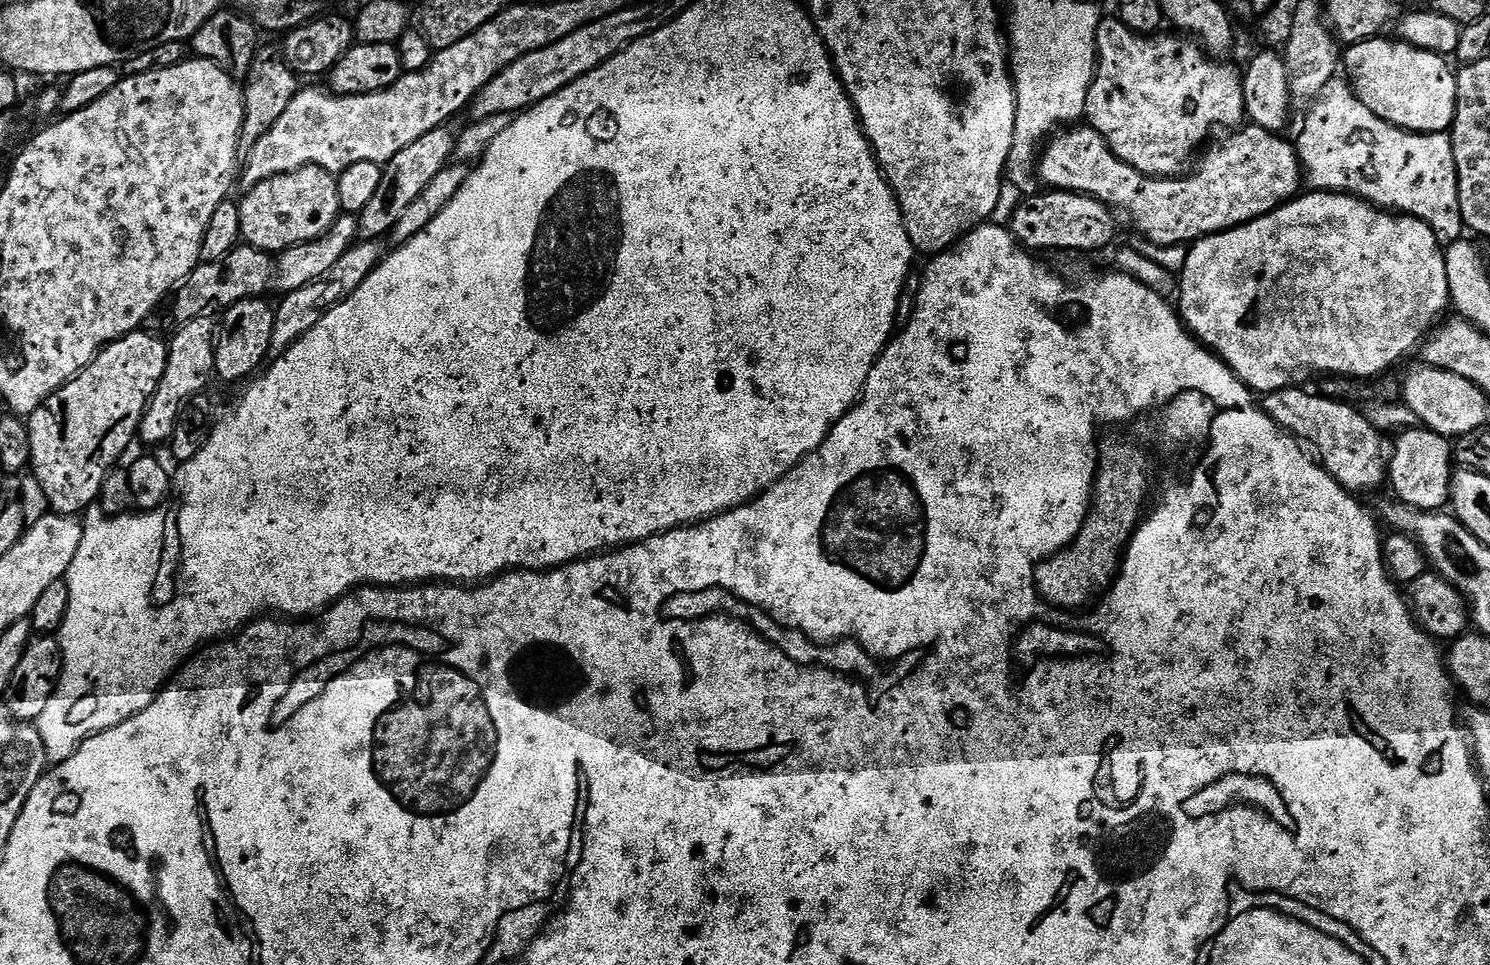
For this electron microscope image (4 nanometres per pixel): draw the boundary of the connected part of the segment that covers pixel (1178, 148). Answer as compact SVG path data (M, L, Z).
M1119 18L1101 19L1096 31L1096 78L1088 91L1084 116L1122 162L1147 176L1175 178L1189 171L1192 155L1205 147L1204 139L1216 127L1236 130L1245 123L1244 78L1240 68L1219 64L1219 59L1209 55L1199 43L1189 42L1180 34L1164 35L1142 36L1131 32Z

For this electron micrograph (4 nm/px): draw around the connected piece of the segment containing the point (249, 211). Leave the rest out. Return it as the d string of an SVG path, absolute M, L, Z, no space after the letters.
M311 164L247 189L244 200L239 201L243 243L269 254L279 254L308 240L317 240L342 212L336 181L333 173Z

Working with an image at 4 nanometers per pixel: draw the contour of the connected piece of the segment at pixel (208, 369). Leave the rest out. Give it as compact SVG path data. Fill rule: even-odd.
M211 315L199 316L190 322L179 325L175 330L176 337L170 340L168 344L168 361L166 362L166 370L162 374L162 378L158 382L158 386L154 390L154 394L148 400L148 405L144 411L144 417L140 423L138 433L139 443L144 444L164 444L167 445L172 439L177 422L180 421L180 413L193 398L201 395L205 391L211 380L214 380L216 371L216 341L218 339L218 324L217 321L212 321Z

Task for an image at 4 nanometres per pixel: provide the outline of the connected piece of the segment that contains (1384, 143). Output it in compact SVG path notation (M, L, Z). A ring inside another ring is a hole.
M1337 76L1322 88L1320 94L1313 104L1300 132L1300 137L1295 137L1296 152L1300 156L1300 167L1303 175L1312 183L1311 187L1316 190L1325 192L1347 192L1349 196L1359 196L1361 200L1367 200L1368 203L1376 205L1377 208L1391 210L1396 214L1413 216L1422 222L1426 222L1426 226L1430 226L1430 230L1434 230L1434 234L1438 238L1441 246L1447 246L1461 239L1465 235L1466 229L1464 219L1462 218L1462 210L1458 202L1458 174L1454 166L1454 150L1452 149L1452 138L1448 132L1407 132L1405 128L1394 127L1393 124L1386 123L1378 118L1372 110L1367 109L1361 100L1352 91L1351 85L1347 79Z

